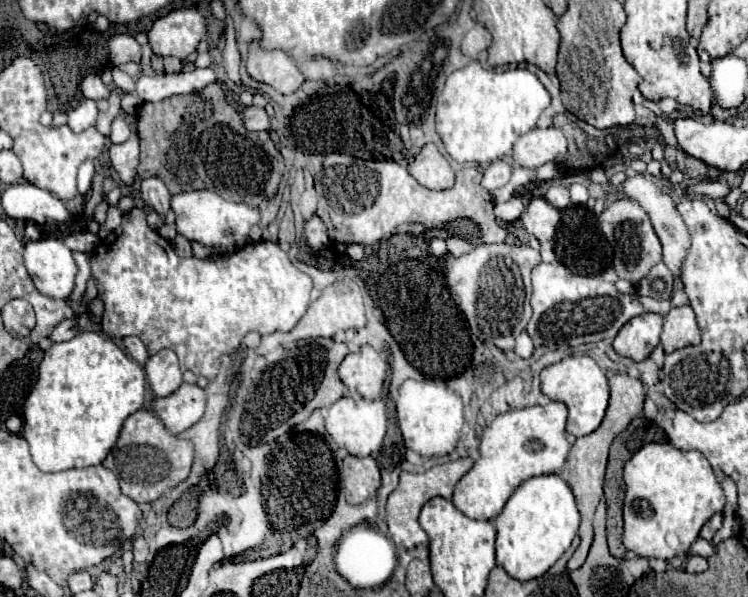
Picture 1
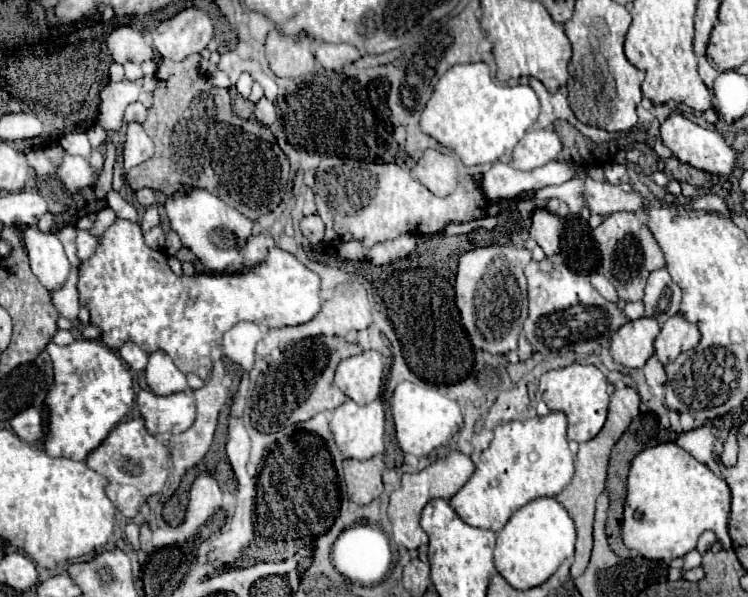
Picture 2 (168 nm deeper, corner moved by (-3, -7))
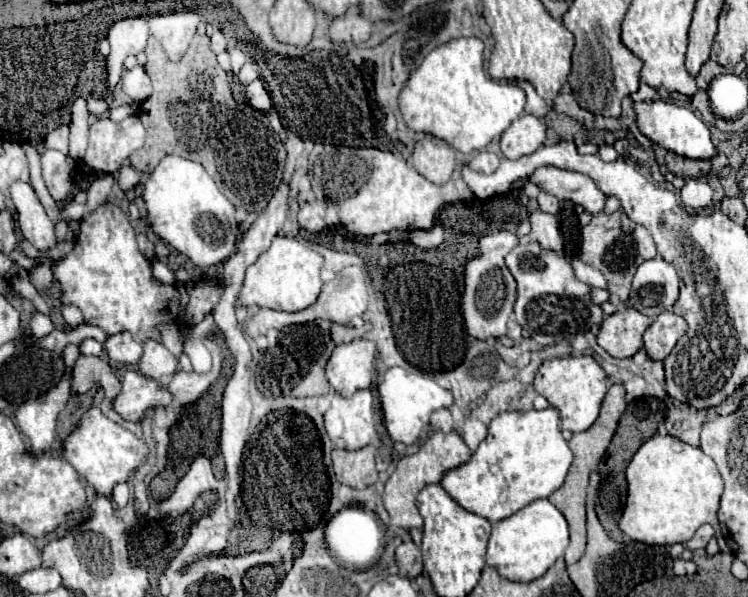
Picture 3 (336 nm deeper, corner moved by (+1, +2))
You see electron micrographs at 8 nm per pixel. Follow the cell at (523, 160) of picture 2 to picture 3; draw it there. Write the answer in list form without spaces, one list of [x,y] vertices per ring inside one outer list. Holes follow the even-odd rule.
[[[534,115],[518,117],[500,139],[500,149],[506,159],[520,159],[534,153],[546,141],[546,125]]]

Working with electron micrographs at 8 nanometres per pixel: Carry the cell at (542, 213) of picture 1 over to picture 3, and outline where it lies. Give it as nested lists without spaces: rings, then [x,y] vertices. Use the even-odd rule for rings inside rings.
[[[534,211],[534,213],[530,213],[530,223],[532,223],[532,231],[530,231],[532,241],[538,241],[542,245],[542,249],[562,251],[562,237],[560,237],[560,227],[558,227],[556,215],[550,215],[544,211]]]

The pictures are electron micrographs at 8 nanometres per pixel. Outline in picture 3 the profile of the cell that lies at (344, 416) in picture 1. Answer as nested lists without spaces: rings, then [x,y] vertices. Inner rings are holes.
[[[370,389],[356,391],[352,397],[334,395],[330,409],[324,413],[328,437],[340,449],[356,451],[366,447],[374,437],[374,403]]]

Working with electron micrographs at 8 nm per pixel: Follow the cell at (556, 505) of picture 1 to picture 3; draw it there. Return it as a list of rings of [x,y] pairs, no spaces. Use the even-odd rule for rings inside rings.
[[[538,499],[526,505],[524,509],[516,511],[514,515],[498,521],[492,527],[486,563],[510,581],[534,581],[536,577],[542,577],[558,557],[564,555],[566,547],[568,547],[566,517],[548,499]]]

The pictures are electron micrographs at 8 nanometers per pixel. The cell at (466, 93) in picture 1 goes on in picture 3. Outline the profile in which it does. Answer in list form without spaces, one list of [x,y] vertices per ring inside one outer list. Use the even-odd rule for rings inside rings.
[[[462,37],[456,41],[450,41],[448,45],[440,45],[440,49],[434,49],[412,73],[408,79],[408,85],[404,87],[404,93],[400,93],[400,109],[404,115],[406,125],[412,131],[430,133],[438,139],[448,141],[454,149],[460,153],[470,154],[468,161],[459,161],[467,165],[474,158],[474,151],[484,149],[492,139],[498,139],[514,119],[518,119],[524,113],[526,105],[526,93],[508,81],[494,81],[486,69],[484,69],[484,55],[482,55],[482,41],[476,37]]]

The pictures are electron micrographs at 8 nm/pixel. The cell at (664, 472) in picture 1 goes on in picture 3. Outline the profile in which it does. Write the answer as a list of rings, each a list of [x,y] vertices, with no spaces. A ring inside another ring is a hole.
[[[654,435],[632,457],[626,469],[626,481],[628,497],[620,517],[620,529],[630,539],[646,545],[686,543],[700,525],[710,523],[716,531],[720,551],[730,551],[716,517],[724,483],[716,463],[702,449],[670,435]]]

